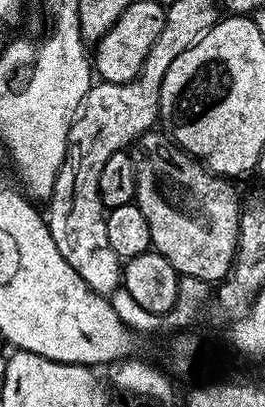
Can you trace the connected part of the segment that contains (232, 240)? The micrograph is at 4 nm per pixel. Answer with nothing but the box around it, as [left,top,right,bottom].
[129,132,241,284]

